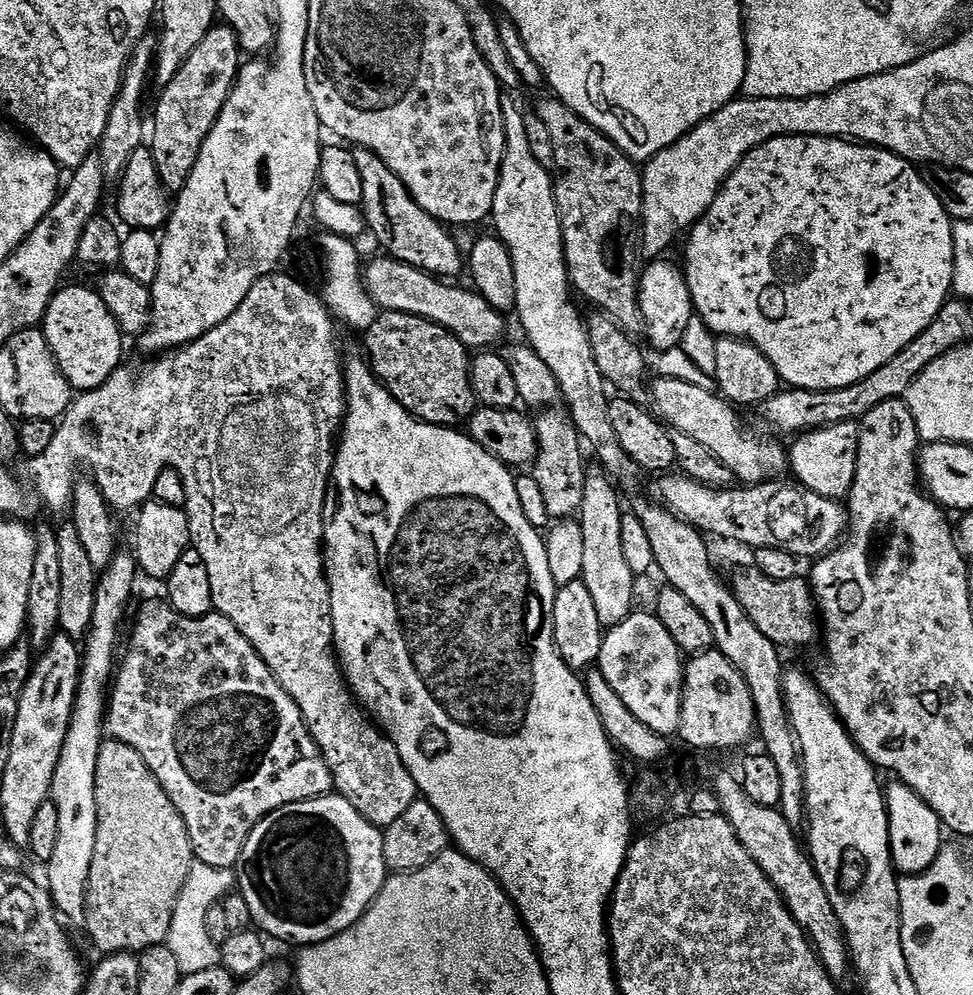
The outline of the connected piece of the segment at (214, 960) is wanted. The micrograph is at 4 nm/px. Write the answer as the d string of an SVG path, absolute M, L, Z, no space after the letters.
M199 862L193 863L190 878L186 878L186 886L178 898L178 906L174 906L174 922L170 922L170 934L166 941L168 948L178 954L178 966L184 976L198 974L202 970L210 970L220 964L220 945L212 944L210 940L206 928L206 914L212 906L221 903L224 897L237 887L237 884L237 873L231 868L215 868Z

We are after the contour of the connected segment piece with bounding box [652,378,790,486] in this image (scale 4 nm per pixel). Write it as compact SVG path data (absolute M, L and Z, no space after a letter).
M656 378L652 384L652 400L656 403L655 411L659 419L663 421L669 429L690 434L694 442L706 446L714 458L718 458L732 472L733 477L741 485L751 486L753 484L766 484L776 482L781 479L783 472L787 473L790 468L790 456L776 440L763 440L760 436L755 436L752 432L744 429L744 424L740 421L740 416L735 407L729 404L723 396L710 390L702 390L702 386L690 386L690 382L678 382L674 378Z

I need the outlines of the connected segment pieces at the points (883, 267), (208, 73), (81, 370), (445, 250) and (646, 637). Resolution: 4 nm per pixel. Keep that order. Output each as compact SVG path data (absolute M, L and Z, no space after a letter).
M779 136L755 148L728 175L728 179L724 181L720 193L714 198L710 210L701 220L696 221L692 225L690 235L687 237L687 239L689 238L688 249L684 252L682 267L684 269L684 276L688 280L688 289L692 295L692 307L699 323L701 320L710 331L717 332L715 334L717 337L746 340L758 350L762 350L762 354L766 354L768 361L776 367L776 372L780 376L781 381L792 390L799 390L801 392L838 390L839 388L850 386L859 380L865 380L867 376L874 374L874 370L886 366L886 362L890 362L890 358L894 358L903 348L910 346L910 342L914 342L914 338L918 338L918 334L922 334L922 330L926 330L926 326L930 326L930 322L934 322L938 310L942 310L942 306L948 303L950 293L952 292L952 279L954 278L954 234L952 233L952 226L954 221L946 214L946 210L942 210L942 202L938 202L934 190L930 190L927 179L922 175L922 172L920 176L919 171L921 172L921 169L915 163L904 159L903 156L896 155L894 152L887 152L885 148L865 146L850 140L833 140L830 136Z
M213 26L210 34L206 34L206 38L202 38L202 42L198 42L194 54L190 54L190 58L186 58L182 70L178 70L178 74L169 84L163 85L161 92L164 93L161 94L160 101L156 104L156 125L153 128L151 125L150 128L150 147L160 180L169 193L179 194L186 186L186 182L194 170L194 162L198 158L214 122L218 122L218 114L222 110L230 90L236 85L236 76L242 67L240 56L242 57L242 52L236 31L227 26Z
M61 287L46 310L42 331L62 374L80 392L102 386L125 359L126 337L95 287Z
M356 148L352 153L353 162L357 164L358 174L362 180L362 211L369 233L376 235L376 240L385 248L387 255L394 260L401 260L403 264L409 264L420 268L423 272L437 278L452 278L466 268L466 260L460 256L460 248L452 241L452 236L447 227L441 221L435 220L411 194L408 187L402 183L374 154L365 148Z
M633 611L618 626L603 633L598 671L626 702L626 710L660 736L675 737L680 730L685 661L682 651L656 614Z

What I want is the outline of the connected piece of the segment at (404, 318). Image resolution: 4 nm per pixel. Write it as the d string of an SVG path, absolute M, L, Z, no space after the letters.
M384 312L377 315L374 326L366 334L368 340L367 359L370 367L376 374L377 380L385 384L390 394L401 404L411 416L423 420L426 424L437 426L460 426L467 421L478 407L478 401L474 389L470 371L472 360L469 349L464 347L454 334L450 334L442 326L432 324L410 314L401 312Z

